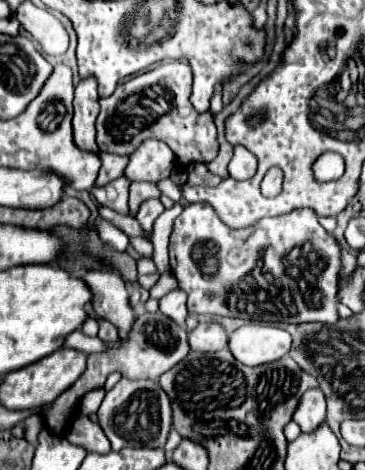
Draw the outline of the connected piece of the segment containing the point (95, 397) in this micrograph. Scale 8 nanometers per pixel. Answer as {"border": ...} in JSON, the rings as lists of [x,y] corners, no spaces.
{"border":[[[104,388],[90,390],[90,392],[84,394],[84,398],[80,400],[80,410],[82,410],[84,414],[92,414],[92,412],[96,412],[98,406],[100,406],[100,402],[102,402],[102,398],[104,398],[104,394],[106,394]]]}

